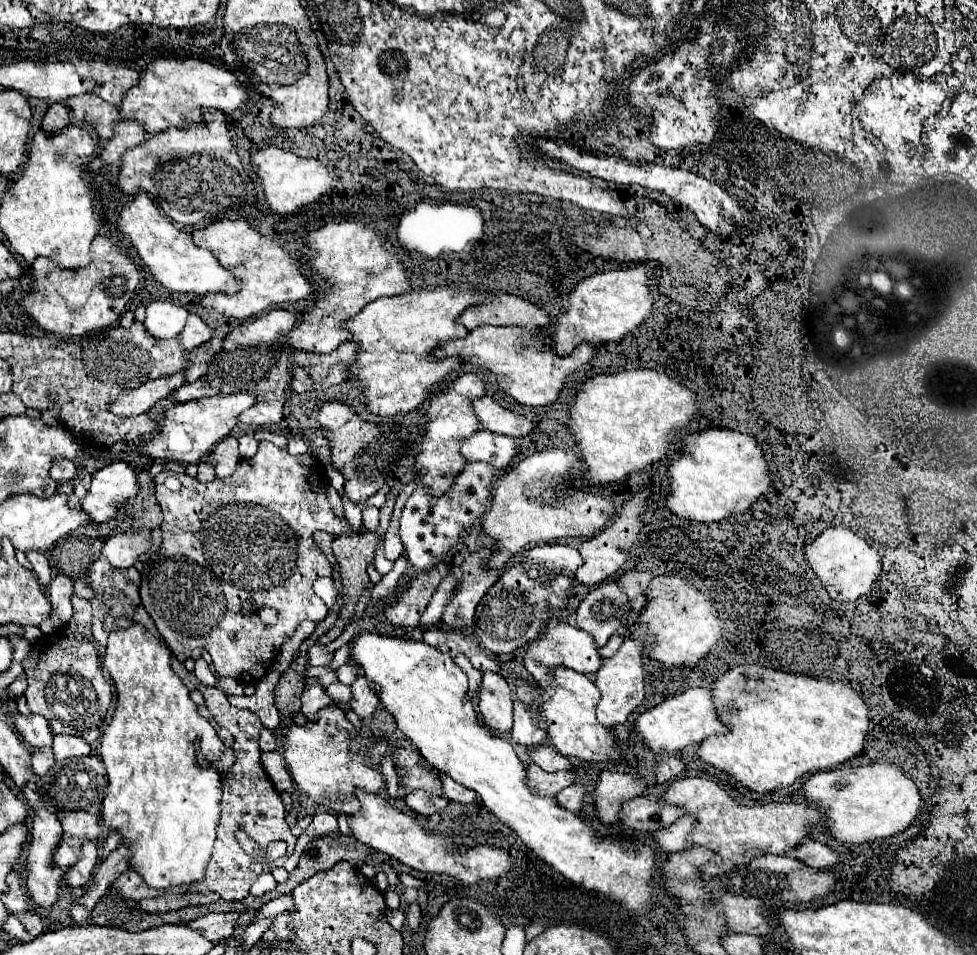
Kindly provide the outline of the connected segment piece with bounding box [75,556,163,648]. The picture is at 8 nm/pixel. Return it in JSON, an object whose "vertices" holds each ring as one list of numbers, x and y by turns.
{"vertices":[[101,556,99,560,95,560,91,564,89,572,75,582,75,594,81,598,87,598,93,606,93,622,91,622,93,624,93,638,101,648,105,648,107,636,113,630,127,630,131,624,143,624,151,634,155,634,155,638,159,638,163,642,163,638,157,634,157,628,155,628,151,616,141,606,139,580,141,580,141,574,135,568,125,568,125,570,113,568]]}

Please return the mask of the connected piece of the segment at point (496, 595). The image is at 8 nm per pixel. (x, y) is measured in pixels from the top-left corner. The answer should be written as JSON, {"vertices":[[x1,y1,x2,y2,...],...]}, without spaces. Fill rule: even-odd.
{"vertices":[[541,544,523,550,507,564,509,566,501,578,481,598,473,622,479,644,493,654,513,652,525,642,537,638,549,614,567,606,567,590,573,584,575,570,581,566,581,554,571,546]]}

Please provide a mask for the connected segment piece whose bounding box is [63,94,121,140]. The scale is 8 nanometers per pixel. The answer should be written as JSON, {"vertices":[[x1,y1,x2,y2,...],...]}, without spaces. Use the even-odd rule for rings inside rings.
{"vertices":[[79,94,79,96,67,98,63,104,71,108,77,122,91,126,99,134,99,138,105,138,105,140,113,136,113,128,111,128,113,122,121,120,121,114,117,112,117,108,95,94]]}

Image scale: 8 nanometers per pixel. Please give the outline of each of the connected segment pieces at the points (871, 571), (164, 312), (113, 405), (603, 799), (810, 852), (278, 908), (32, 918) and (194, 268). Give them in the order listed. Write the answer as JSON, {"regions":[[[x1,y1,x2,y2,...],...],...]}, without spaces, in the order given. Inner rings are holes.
{"regions":[[[841,526,827,528,811,544,807,544,805,560,809,568,817,574,821,586,827,590,827,596,833,602,853,602,869,594,883,570,883,560,877,548,871,546,867,538,863,538,861,534,855,534,851,528,841,528]],[[151,302,147,306,147,316,145,316,145,330,153,338,169,340,177,338,187,322,189,312,183,306,171,304,171,302]],[[177,372,173,376,149,380,133,390,125,390,117,396,115,402,109,402,109,410,117,416,137,416,147,412,157,400,167,398,175,388,183,386,185,378,183,372]],[[601,772,597,778,597,786,593,790,595,818,603,824,615,824,617,812,625,800,639,796,645,790,643,778,635,778,631,774,617,772]],[[815,840,801,842,801,846,797,846,793,856,813,868,833,868,839,862,839,856,829,846,823,846]],[[285,894,285,896,279,896,279,898,271,900,269,904,265,904,265,906,257,912,257,918,275,916,275,914,285,912,285,910,291,910,291,908,293,908,293,896,291,896,291,894]],[[11,913,11,915,18,917,18,919,25,926,26,930,29,933,31,933,34,937,38,936,43,932,42,922,38,915,30,913]],[[137,192,135,198,127,202,125,208,119,210,117,230,133,244,133,248,145,262,145,268,167,290,195,292,195,294,207,294,207,292,233,294,239,288,239,282,233,278,233,274,225,270,209,250,195,246,191,234,181,230,169,216,165,216,145,192]]]}

